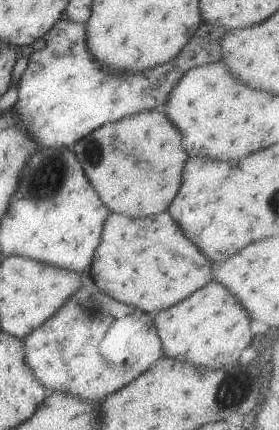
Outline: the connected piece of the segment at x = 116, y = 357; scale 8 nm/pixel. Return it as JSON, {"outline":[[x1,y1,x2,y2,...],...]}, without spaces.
{"outline":[[88,280,47,320,22,339,24,361,47,392,72,394,100,402,135,380,159,357,162,344,152,323,153,314,123,306]]}

